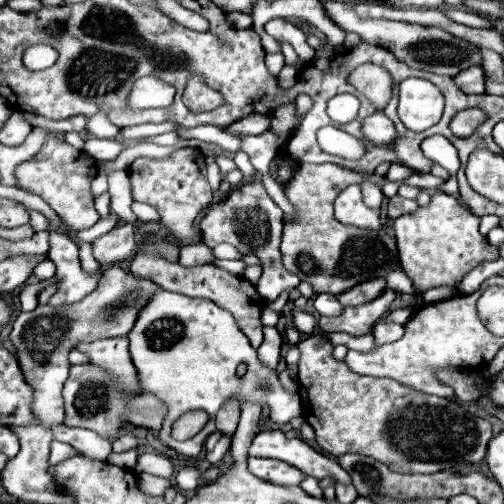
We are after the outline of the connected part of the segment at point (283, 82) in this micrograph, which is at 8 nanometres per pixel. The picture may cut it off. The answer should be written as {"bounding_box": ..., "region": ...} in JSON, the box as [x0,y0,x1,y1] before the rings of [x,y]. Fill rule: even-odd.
{"bounding_box":[276,66,298,90],"region":[[[284,66],[276,80],[278,80],[278,86],[280,86],[280,88],[288,90],[288,88],[292,88],[292,86],[296,84],[296,80],[298,80],[298,70],[296,70],[294,66]]]}

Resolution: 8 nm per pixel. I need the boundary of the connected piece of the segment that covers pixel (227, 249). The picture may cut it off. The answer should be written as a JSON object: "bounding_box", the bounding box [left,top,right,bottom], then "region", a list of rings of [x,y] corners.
{"bounding_box":[212,246,242,260],"region":[[[214,246],[214,248],[212,248],[212,254],[214,254],[216,258],[228,258],[228,260],[238,260],[238,258],[242,258],[242,254],[240,254],[236,248],[232,248],[232,246]]]}

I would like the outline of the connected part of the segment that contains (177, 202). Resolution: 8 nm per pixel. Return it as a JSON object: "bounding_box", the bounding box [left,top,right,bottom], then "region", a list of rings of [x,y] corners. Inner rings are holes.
{"bounding_box":[128,148,212,246],"region":[[[180,148],[166,160],[136,158],[132,162],[132,166],[128,168],[128,174],[130,174],[133,200],[154,206],[162,216],[160,222],[168,228],[168,232],[176,238],[176,242],[180,246],[194,244],[194,240],[198,240],[198,232],[194,230],[194,220],[196,220],[196,216],[200,216],[202,210],[206,210],[212,204],[212,190],[210,190],[210,184],[206,178],[206,164],[204,164],[202,152],[198,148]]]}

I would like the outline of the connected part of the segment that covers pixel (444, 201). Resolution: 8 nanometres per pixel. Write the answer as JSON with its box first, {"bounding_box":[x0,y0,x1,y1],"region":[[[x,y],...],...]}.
{"bounding_box":[394,192,500,292],"region":[[[444,192],[434,194],[430,206],[394,220],[400,264],[418,290],[426,292],[434,286],[456,288],[462,278],[478,264],[486,260],[496,260],[500,256],[498,246],[492,246],[488,238],[478,232],[478,224],[478,216],[474,216],[454,196]]]}

